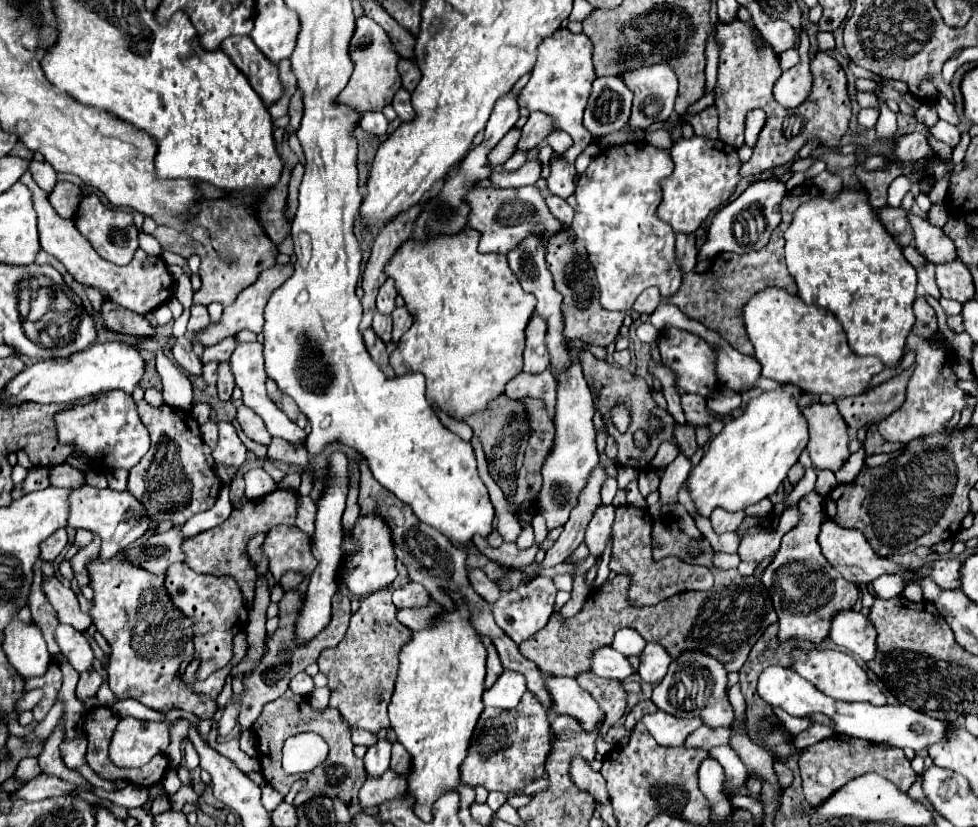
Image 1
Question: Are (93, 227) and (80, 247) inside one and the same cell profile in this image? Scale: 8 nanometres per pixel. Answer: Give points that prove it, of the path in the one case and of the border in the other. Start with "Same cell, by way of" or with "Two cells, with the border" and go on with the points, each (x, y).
Two cells, with the border (73, 220), (78, 232), (90, 242), (92, 248), (102, 258), (114, 264), (129, 264), (139, 249)

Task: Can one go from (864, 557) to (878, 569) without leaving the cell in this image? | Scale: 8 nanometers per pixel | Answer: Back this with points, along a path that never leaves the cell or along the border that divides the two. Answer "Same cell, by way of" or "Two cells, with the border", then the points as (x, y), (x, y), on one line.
Same cell, by way of (869, 566)

